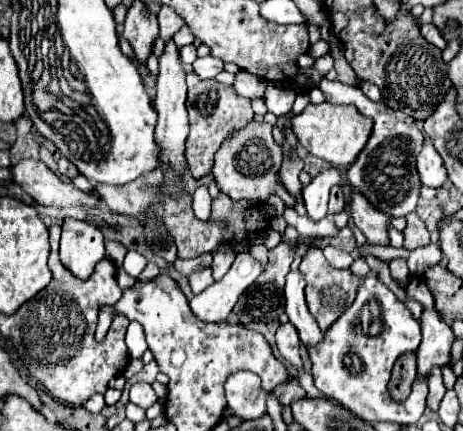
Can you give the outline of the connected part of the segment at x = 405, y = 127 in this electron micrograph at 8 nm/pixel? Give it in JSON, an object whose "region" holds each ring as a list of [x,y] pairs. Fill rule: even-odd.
{"region":[[[326,78],[320,82],[320,90],[326,96],[326,102],[346,100],[356,106],[364,116],[374,120],[372,138],[368,140],[362,154],[358,154],[356,162],[348,168],[346,178],[358,194],[364,194],[372,206],[378,210],[396,216],[406,216],[416,210],[420,200],[420,176],[416,174],[416,154],[420,154],[424,144],[424,134],[416,126],[416,120],[404,112],[396,112],[382,102],[372,102],[358,86],[346,86],[336,82],[328,82]]]}

